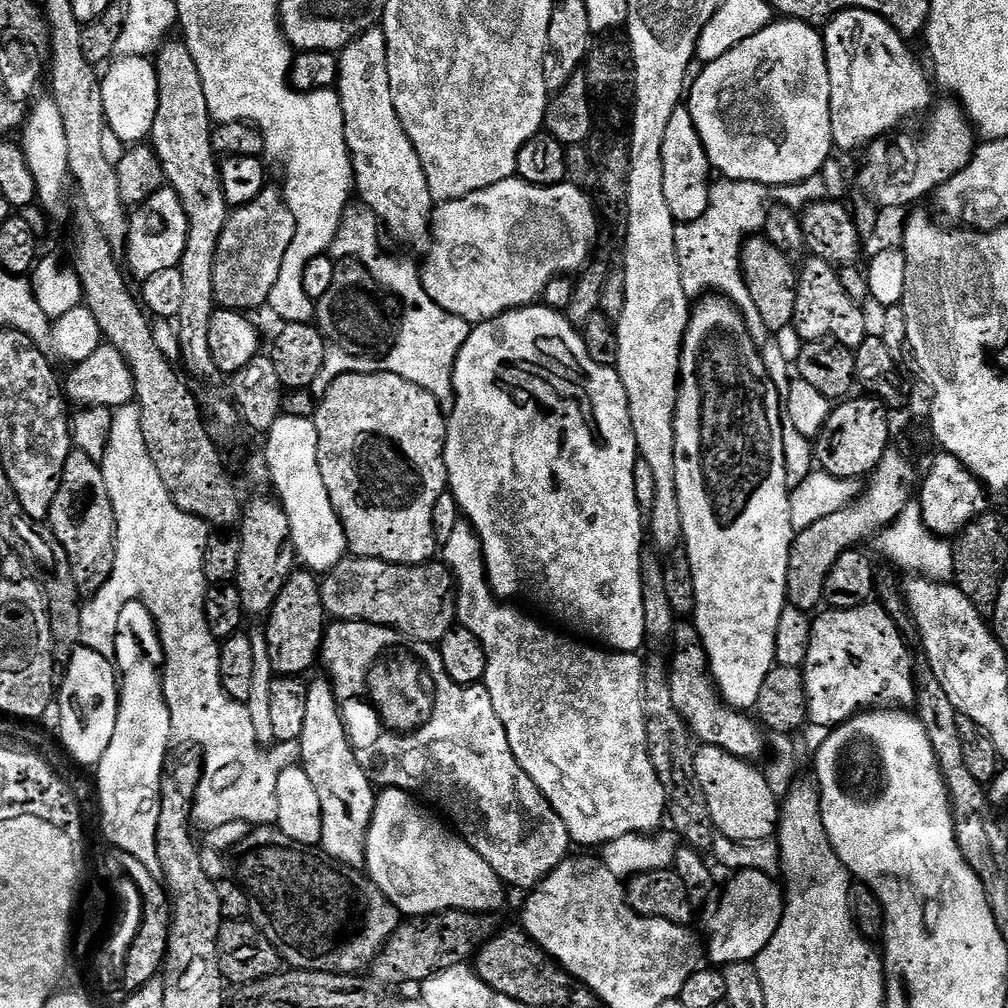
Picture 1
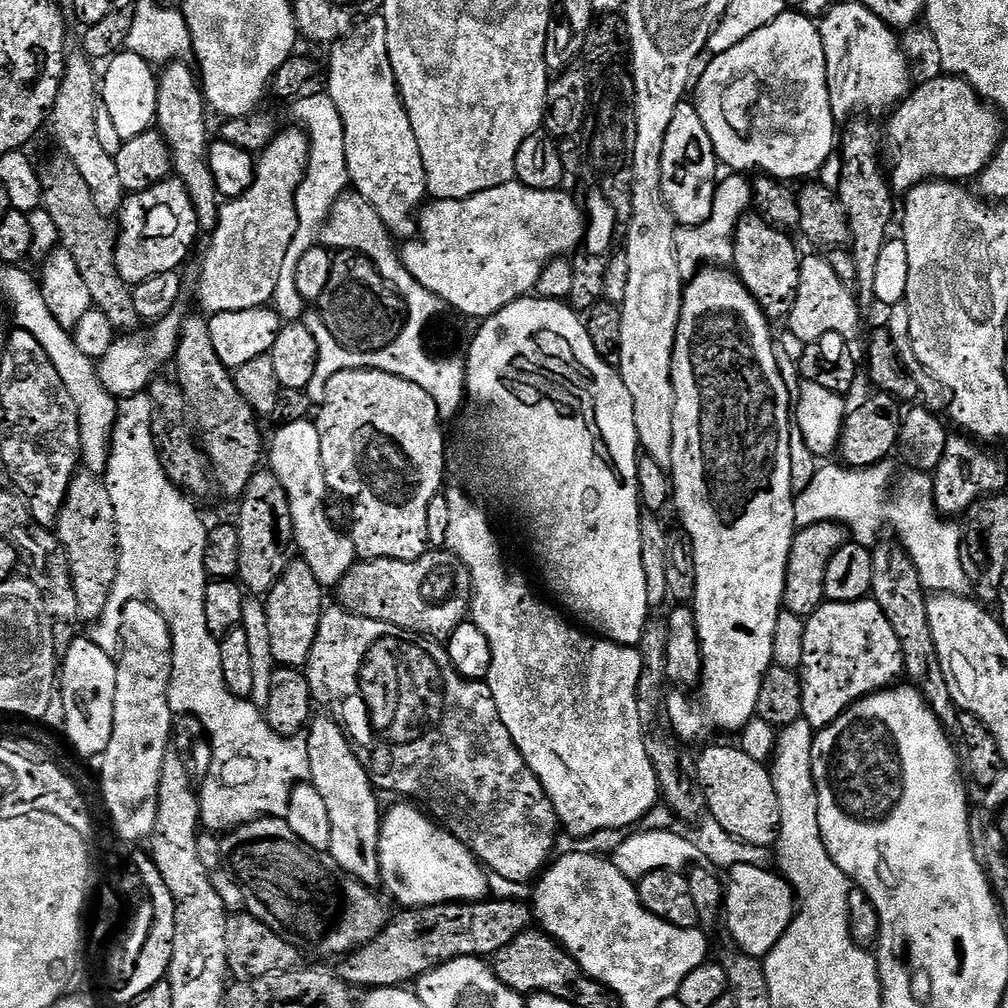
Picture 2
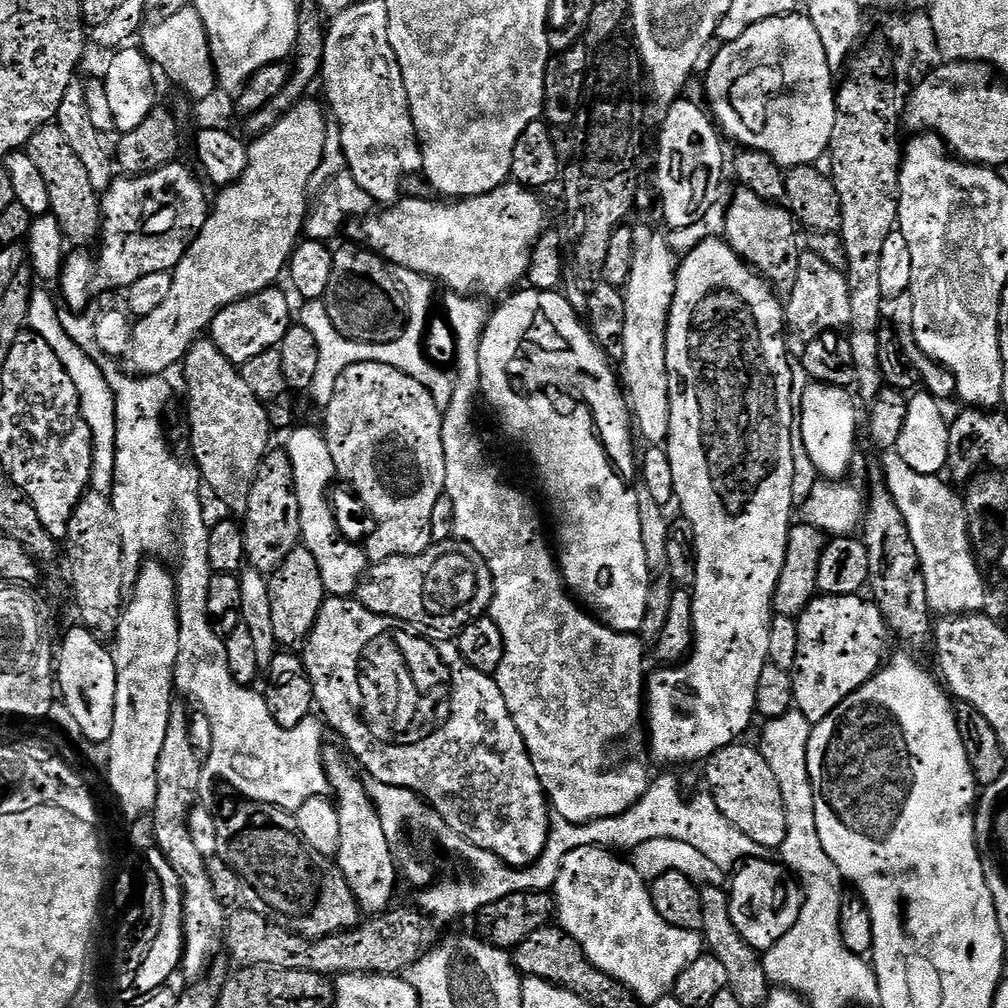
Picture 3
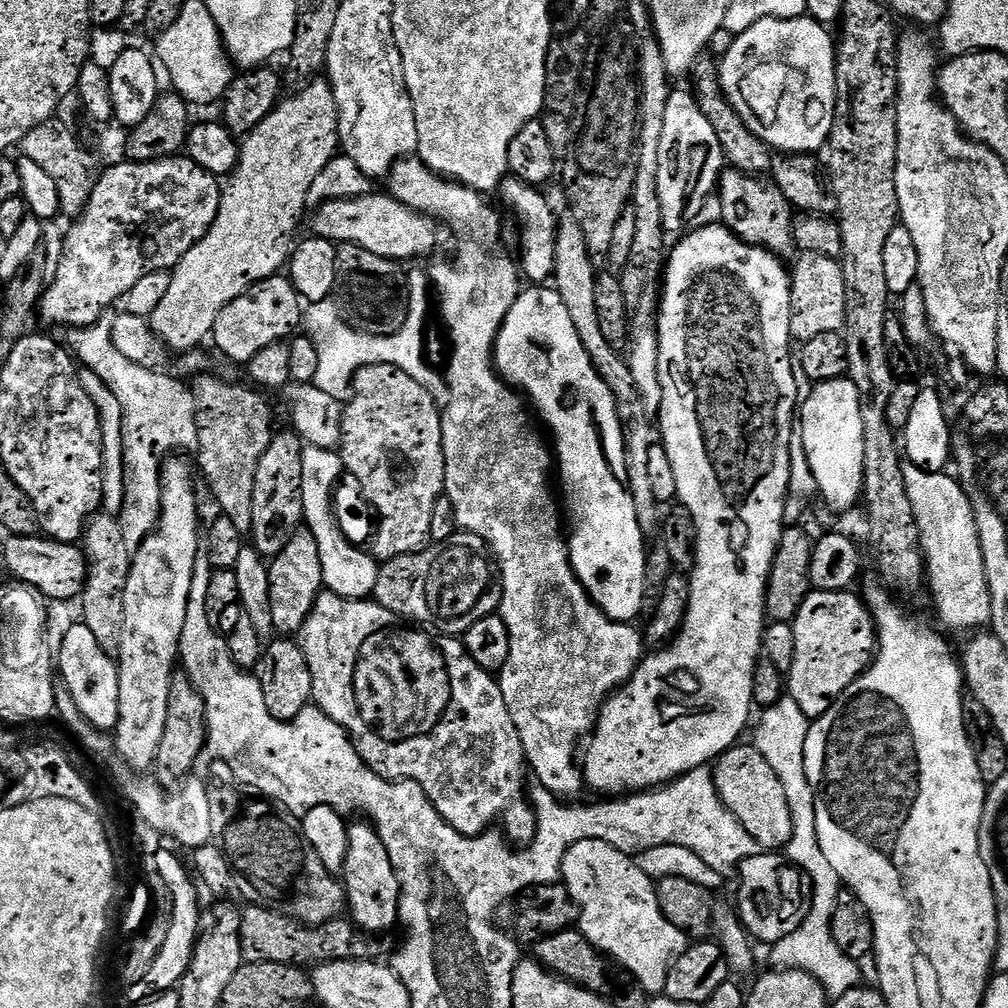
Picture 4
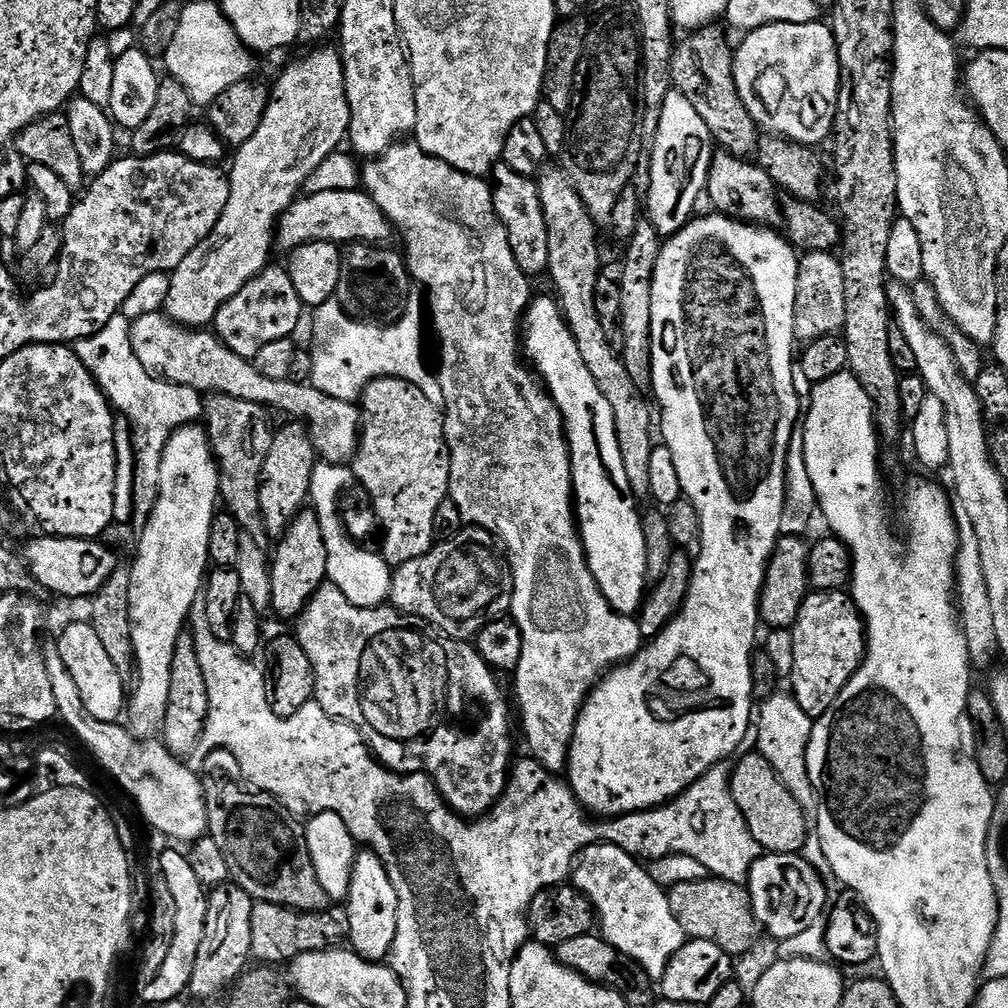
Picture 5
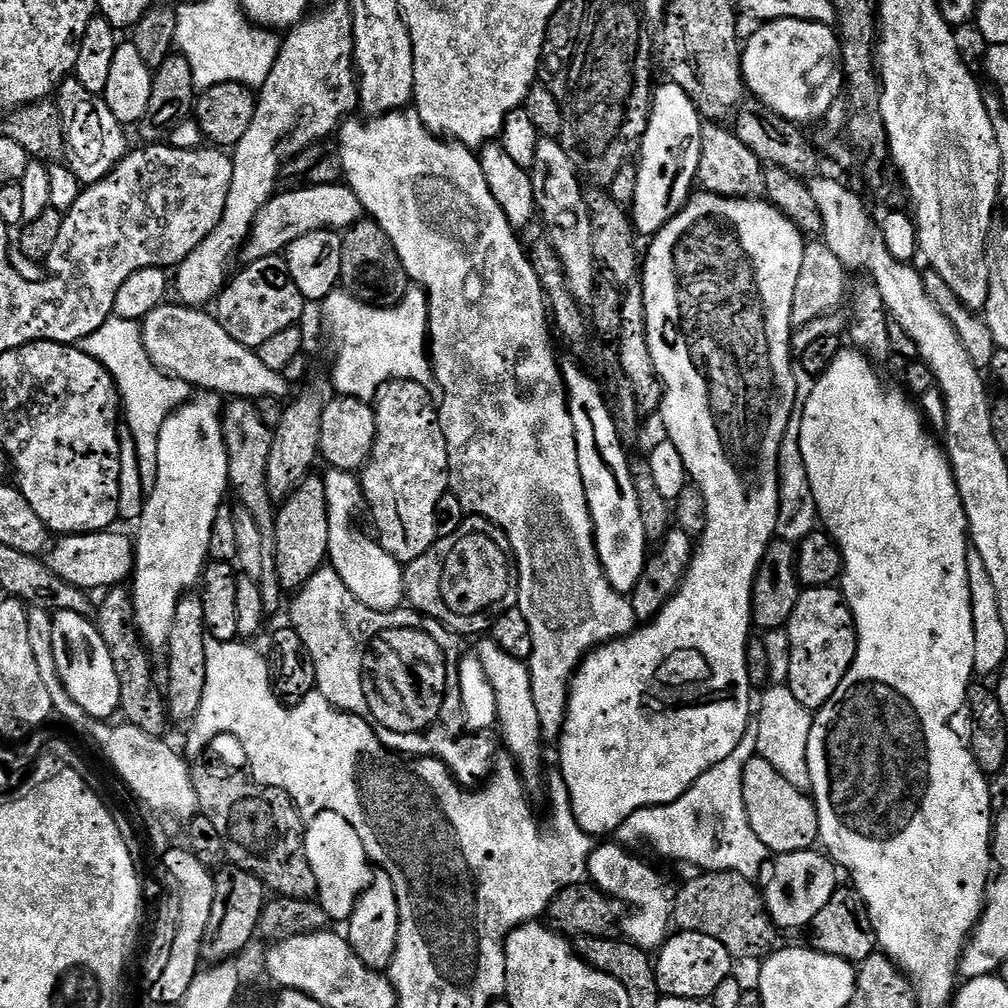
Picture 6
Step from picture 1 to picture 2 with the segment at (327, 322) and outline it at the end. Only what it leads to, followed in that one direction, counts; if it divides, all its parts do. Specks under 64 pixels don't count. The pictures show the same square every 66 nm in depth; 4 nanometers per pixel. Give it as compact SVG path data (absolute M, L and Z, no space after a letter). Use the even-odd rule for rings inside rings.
M338 252L332 257L330 282L326 282L326 290L318 301L320 317L326 322L330 334L338 338L338 342L355 352L379 352L382 348L391 348L393 342L400 337L406 319L406 304L399 292L378 274L371 260L367 260L361 252Z

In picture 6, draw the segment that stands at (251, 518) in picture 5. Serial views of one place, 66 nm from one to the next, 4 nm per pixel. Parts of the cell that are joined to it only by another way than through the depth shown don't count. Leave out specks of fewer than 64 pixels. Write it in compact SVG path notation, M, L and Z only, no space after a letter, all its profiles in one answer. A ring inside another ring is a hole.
M232 398L227 401L222 412L224 422L224 441L228 451L228 482L231 491L236 491L239 507L250 510L258 530L262 530L263 569L259 580L262 590L262 606L265 613L272 614L280 608L282 589L276 573L276 513L277 505L270 498L266 482L266 462L270 462L273 429L268 428L262 414L251 400Z

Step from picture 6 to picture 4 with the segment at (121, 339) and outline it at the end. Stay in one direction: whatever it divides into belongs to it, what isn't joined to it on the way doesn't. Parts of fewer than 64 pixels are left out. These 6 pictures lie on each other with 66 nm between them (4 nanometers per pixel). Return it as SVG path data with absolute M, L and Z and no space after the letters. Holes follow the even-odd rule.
M101 322L92 324L89 328L71 329L72 344L70 352L73 357L87 371L93 372L118 400L124 411L124 421L122 422L122 450L124 451L124 497L122 498L122 510L118 517L122 538L126 538L128 549L139 548L140 543L145 540L155 530L160 523L160 507L162 506L162 482L160 481L160 469L164 466L164 461L169 459L175 448L180 448L183 444L191 445L198 434L196 425L196 411L194 410L194 394L187 383L180 382L176 388L176 396L172 393L171 375L163 376L151 367L130 362L130 358L122 358L112 341L111 323Z

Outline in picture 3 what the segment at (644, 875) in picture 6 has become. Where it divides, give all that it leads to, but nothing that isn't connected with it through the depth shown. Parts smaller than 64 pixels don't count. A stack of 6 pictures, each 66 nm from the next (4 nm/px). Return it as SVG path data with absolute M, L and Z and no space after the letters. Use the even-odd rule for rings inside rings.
M582 846L578 850L570 850L566 858L562 858L554 885L554 916L559 929L582 948L594 967L620 986L628 988L641 1005L654 1006L660 1000L669 999L678 982L678 974L682 974L690 962L705 955L704 937L700 932L670 926L666 918L654 910L652 893L645 879L627 859L619 860L616 856L619 855L607 848Z

